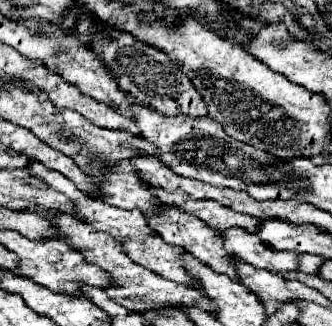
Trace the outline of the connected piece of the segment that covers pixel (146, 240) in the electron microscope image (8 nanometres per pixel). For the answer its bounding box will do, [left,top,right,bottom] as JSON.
[29,163,201,289]

